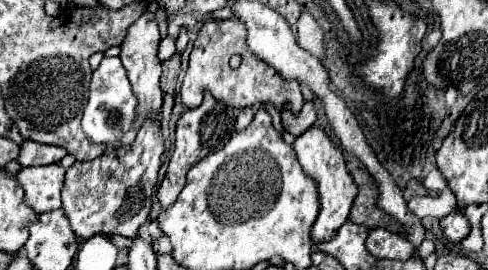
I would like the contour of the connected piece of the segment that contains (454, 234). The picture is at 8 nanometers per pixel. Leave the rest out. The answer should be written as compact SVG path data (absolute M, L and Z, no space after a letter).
M456 210L456 212L450 212L446 218L440 220L440 228L444 232L444 236L450 240L450 242L460 242L464 236L468 236L470 232L470 224L466 220L466 216Z

